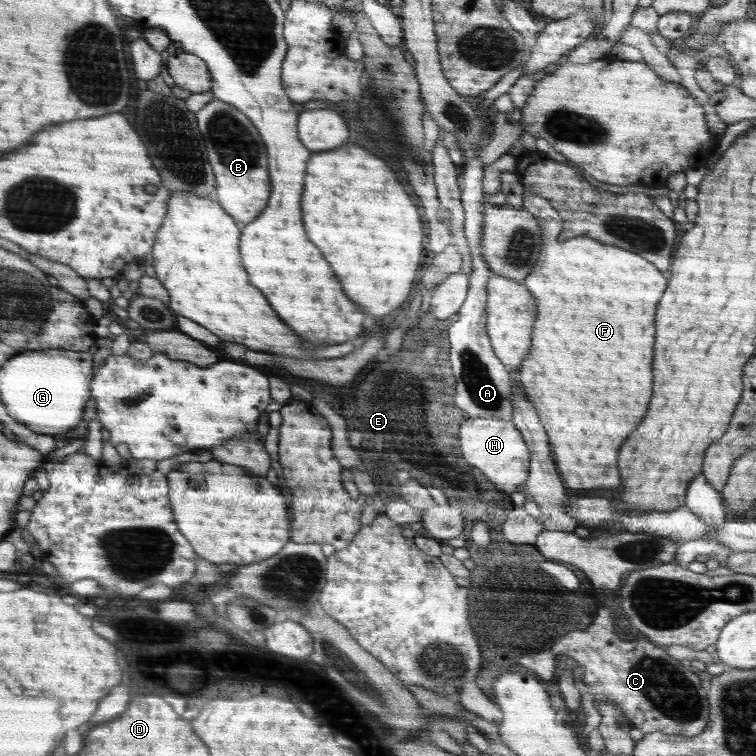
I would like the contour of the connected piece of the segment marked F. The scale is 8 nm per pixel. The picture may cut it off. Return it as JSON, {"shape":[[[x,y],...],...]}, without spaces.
{"shape":[[[525,192],[521,209],[539,220],[544,252],[540,252],[540,266],[536,266],[536,270],[533,268],[529,275],[532,278],[524,282],[524,286],[536,294],[536,302],[540,302],[540,318],[536,318],[536,334],[532,334],[528,362],[522,362],[522,368],[518,370],[519,384],[550,438],[556,466],[568,494],[575,495],[576,490],[592,488],[618,488],[620,476],[616,456],[620,444],[636,430],[652,396],[654,310],[664,296],[664,288],[668,288],[670,274],[656,270],[635,251],[596,242],[590,235],[574,236],[574,244],[560,242],[562,238],[572,239],[564,236],[563,218],[551,206],[551,200],[543,195]]]}

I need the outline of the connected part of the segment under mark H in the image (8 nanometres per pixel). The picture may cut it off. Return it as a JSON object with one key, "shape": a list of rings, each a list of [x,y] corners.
{"shape":[[[474,418],[466,420],[460,426],[460,450],[464,460],[478,468],[496,488],[512,494],[524,486],[531,472],[531,450],[523,438],[522,432],[509,421],[494,418]]]}

